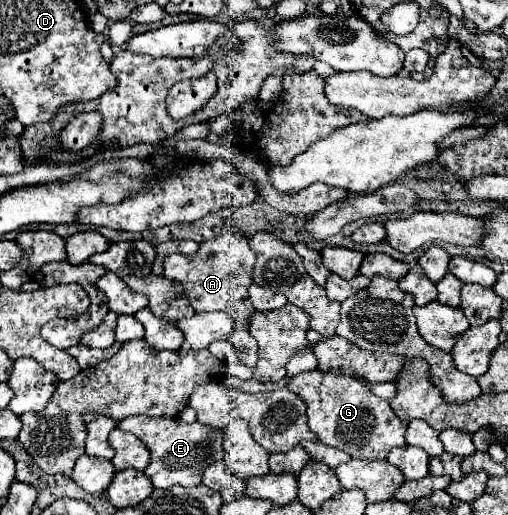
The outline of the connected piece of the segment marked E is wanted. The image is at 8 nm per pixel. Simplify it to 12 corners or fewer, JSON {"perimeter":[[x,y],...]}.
{"perimeter":[[181,419],[117,423],[151,451],[159,489],[199,485],[223,459],[223,431]]}

